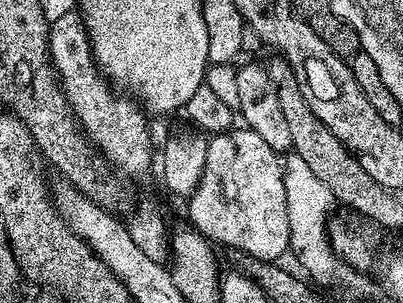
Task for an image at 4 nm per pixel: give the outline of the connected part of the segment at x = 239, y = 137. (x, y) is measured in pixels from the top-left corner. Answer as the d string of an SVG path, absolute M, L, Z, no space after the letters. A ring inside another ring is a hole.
M231 127L226 132L215 133L209 138L203 177L188 198L190 204L188 221L211 243L227 245L230 249L238 249L239 254L247 253L261 261L277 262L282 259L278 257L287 256L290 247L288 203L282 178L284 165L279 154L264 143L264 140L256 135L256 131L247 127L239 128Z

